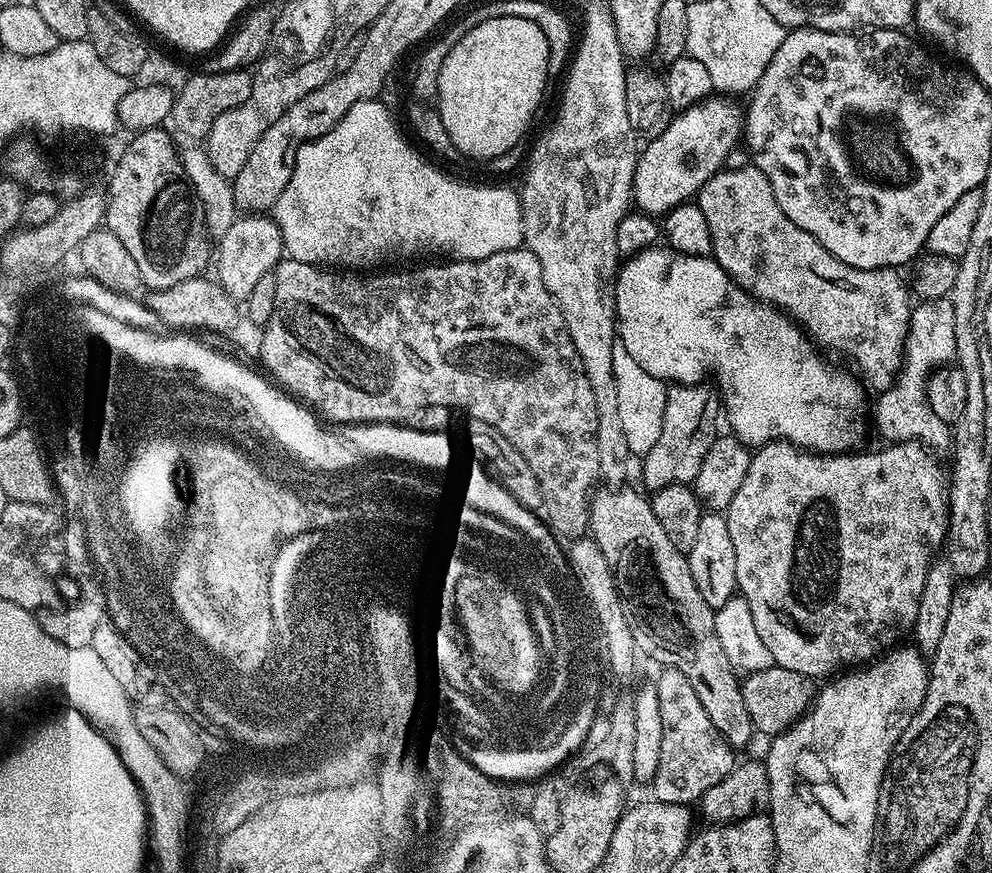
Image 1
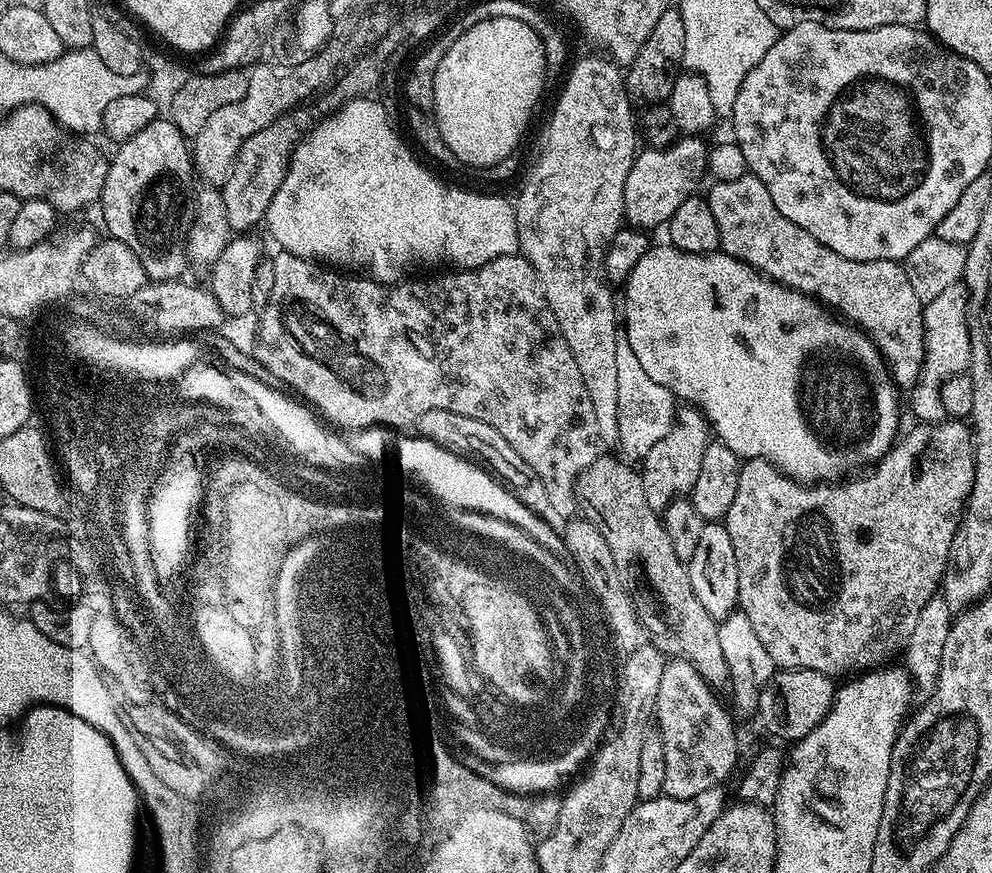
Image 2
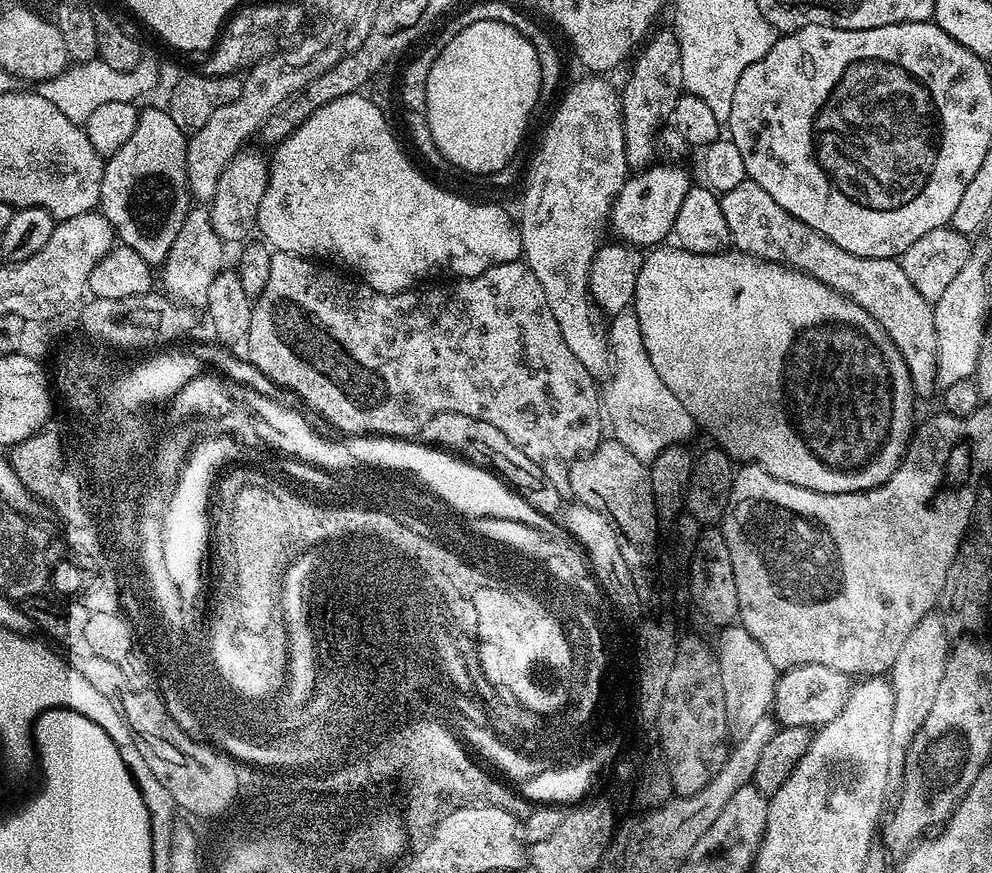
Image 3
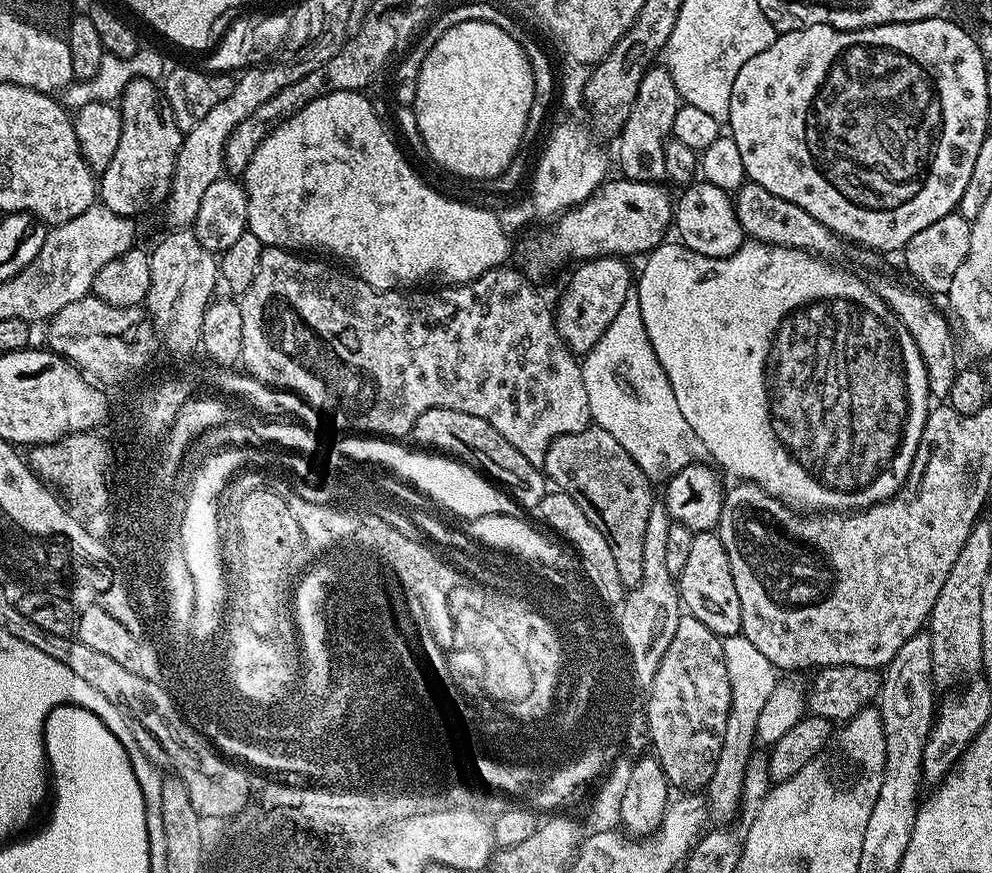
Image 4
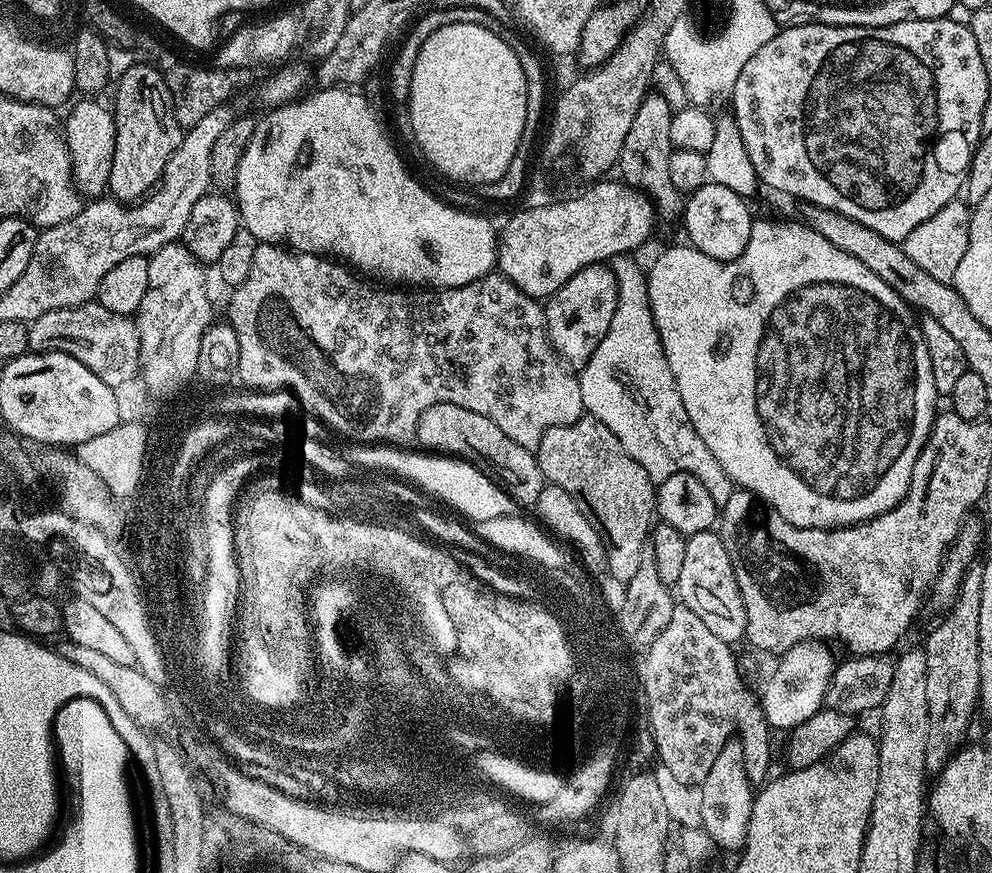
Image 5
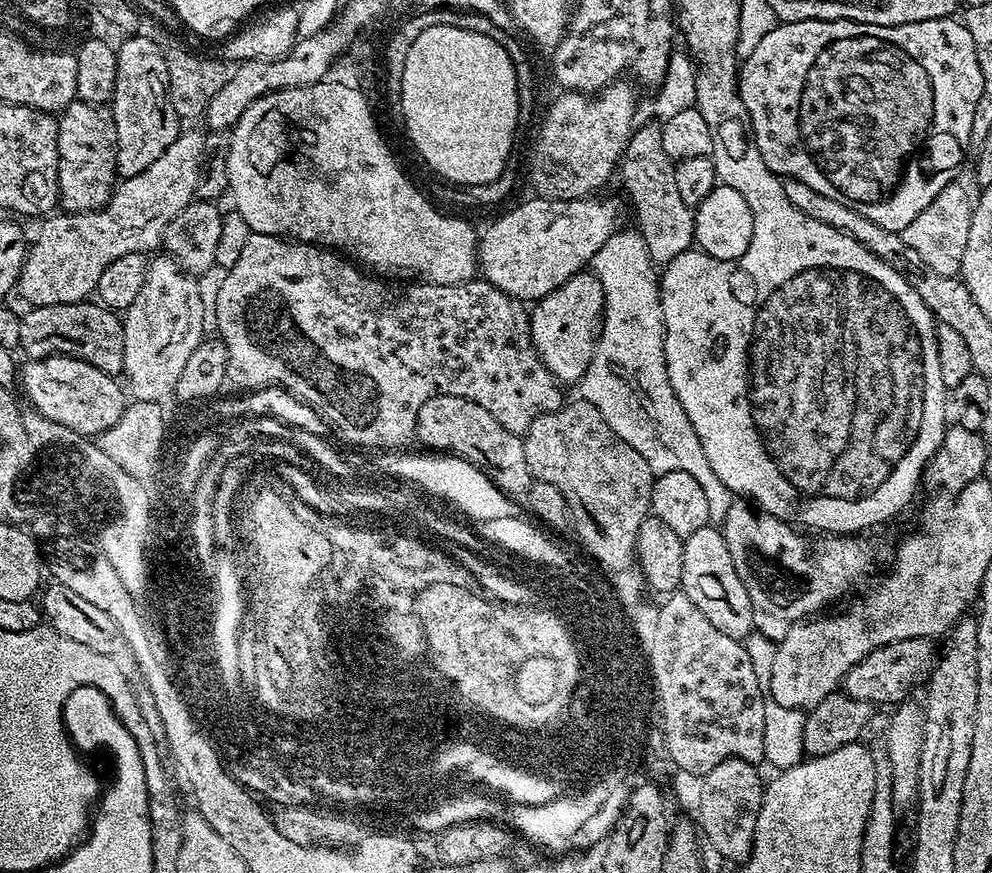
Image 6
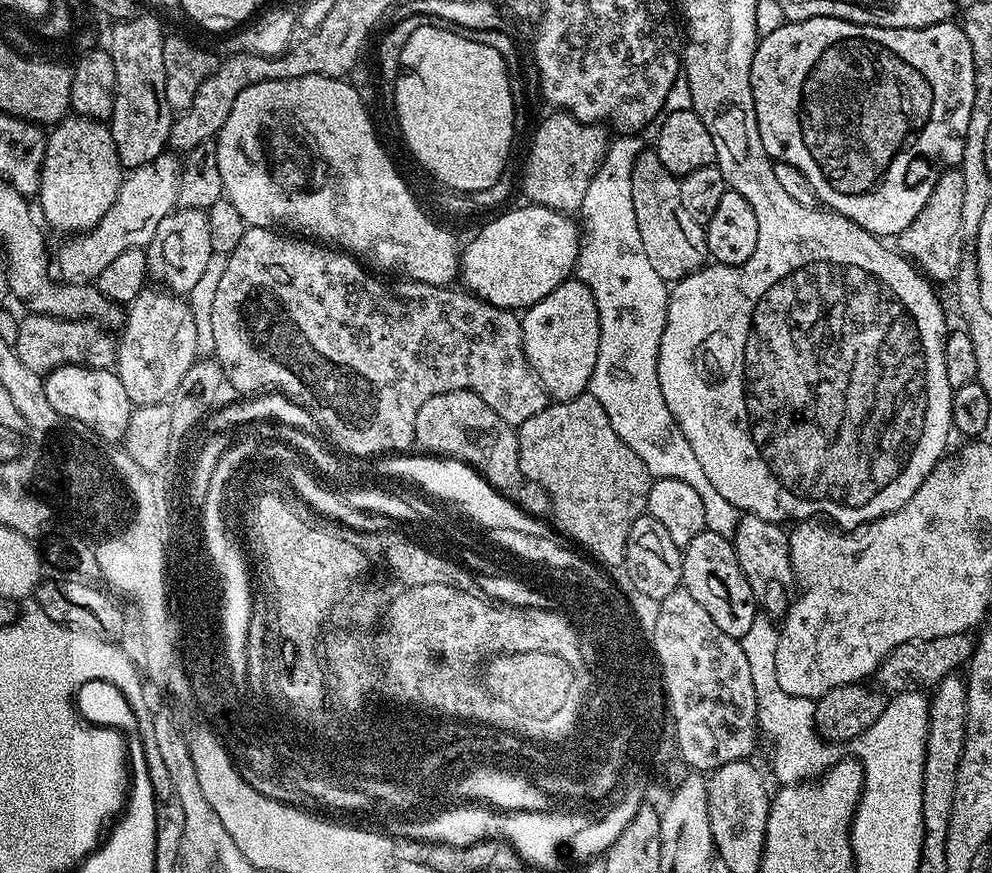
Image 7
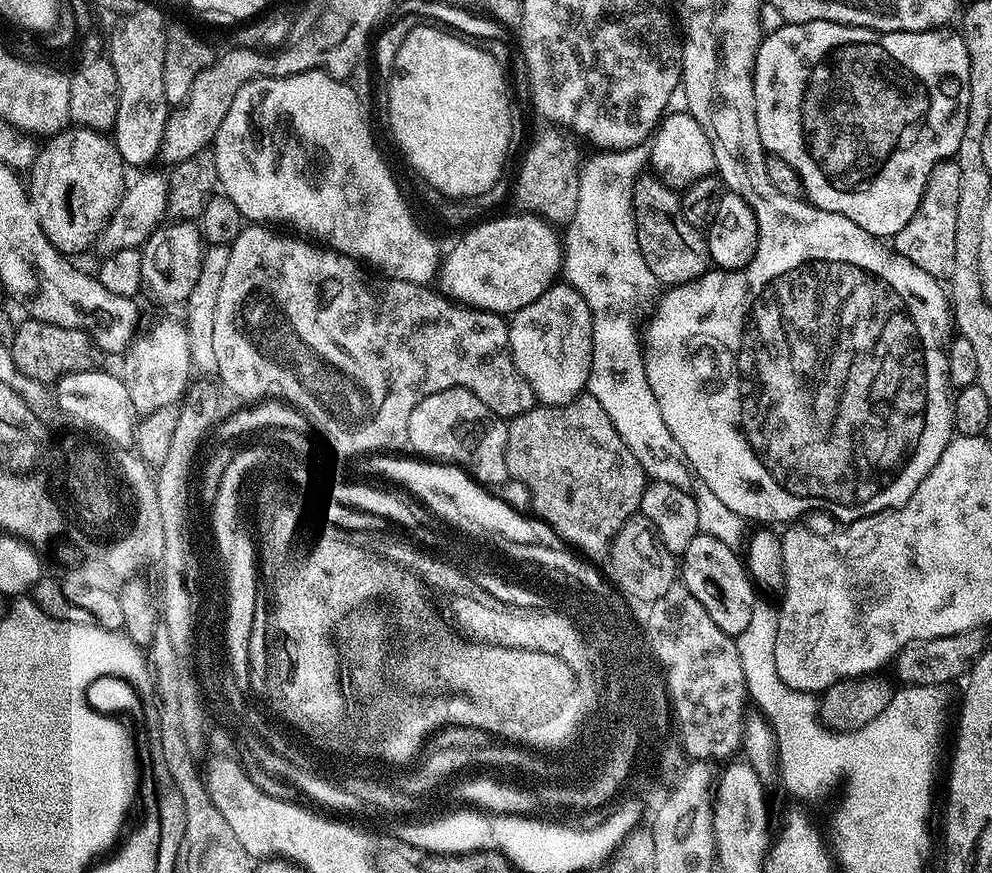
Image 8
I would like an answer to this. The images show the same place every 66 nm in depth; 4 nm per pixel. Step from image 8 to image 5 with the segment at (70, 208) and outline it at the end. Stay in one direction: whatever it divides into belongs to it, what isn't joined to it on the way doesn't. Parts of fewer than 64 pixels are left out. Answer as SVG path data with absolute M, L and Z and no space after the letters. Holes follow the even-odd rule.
M80 98L80 101L78 100L67 109L68 117L65 115L62 120L64 141L72 163L72 183L75 184L76 191L81 197L100 198L105 195L114 162L116 118L113 109L109 105L107 108L106 105L99 104L99 99Z

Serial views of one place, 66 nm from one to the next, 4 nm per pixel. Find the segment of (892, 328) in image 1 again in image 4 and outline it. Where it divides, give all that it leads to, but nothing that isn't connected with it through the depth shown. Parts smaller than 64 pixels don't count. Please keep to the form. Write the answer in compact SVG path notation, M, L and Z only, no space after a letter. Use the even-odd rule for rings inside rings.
M751 182L741 184L735 189L734 203L736 217L745 237L753 241L777 248L800 248L803 252L813 254L828 254L824 252L832 252L836 248L838 237L835 232L830 231L822 222L818 222L818 218L806 214L802 206L794 206L794 202L786 202L786 198L778 198L762 186ZM884 280L881 284L875 285L876 293L883 298L885 304L893 309L900 321L910 330L918 350L922 354L922 362L926 366L926 378L928 379L928 391L931 399L936 402L947 401L950 394L950 386L954 386L954 378L958 371L956 364L956 348L958 352L958 342L952 338L952 330L948 326L949 317L939 312L923 291L904 292L900 296L900 288L892 280Z

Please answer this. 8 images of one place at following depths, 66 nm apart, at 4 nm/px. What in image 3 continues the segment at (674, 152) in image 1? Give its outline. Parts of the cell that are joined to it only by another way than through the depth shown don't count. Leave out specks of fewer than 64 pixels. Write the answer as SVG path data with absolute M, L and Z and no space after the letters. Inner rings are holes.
M653 162L647 168L633 171L629 175L607 218L617 241L648 250L663 245L667 236L669 239L678 218L678 210L682 210L682 198L686 198L688 189L694 184L694 180L688 177L687 170L679 168L680 166L676 162Z

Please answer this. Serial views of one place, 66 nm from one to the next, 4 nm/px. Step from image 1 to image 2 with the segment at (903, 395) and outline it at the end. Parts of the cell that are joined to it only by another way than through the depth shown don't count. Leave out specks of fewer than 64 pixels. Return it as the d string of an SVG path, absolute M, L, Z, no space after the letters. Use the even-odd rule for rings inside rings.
M958 283L924 304L924 365L920 367L916 384L910 389L912 412L917 421L939 422L945 419L940 398L942 382L960 372L967 372L969 362L968 290L963 283Z

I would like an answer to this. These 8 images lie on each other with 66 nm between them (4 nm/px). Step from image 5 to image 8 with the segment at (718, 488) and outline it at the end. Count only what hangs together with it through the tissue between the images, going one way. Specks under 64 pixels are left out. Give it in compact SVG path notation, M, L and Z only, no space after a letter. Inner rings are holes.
M562 244L562 276L571 288L586 298L586 306L590 306L592 315L592 365L587 395L598 398L598 406L610 414L614 430L618 430L622 442L630 446L630 454L638 458L645 477L649 481L670 482L670 486L678 486L690 493L698 508L700 532L739 549L746 540L744 517L734 514L730 506L724 505L714 495L714 490L710 490L710 486L706 486L706 482L699 479L688 465L682 446L678 446L678 442L674 442L674 434L666 430L654 390L650 390L650 382L646 382L642 338L636 334L632 311L636 308L640 288L653 287L654 281L638 244Z

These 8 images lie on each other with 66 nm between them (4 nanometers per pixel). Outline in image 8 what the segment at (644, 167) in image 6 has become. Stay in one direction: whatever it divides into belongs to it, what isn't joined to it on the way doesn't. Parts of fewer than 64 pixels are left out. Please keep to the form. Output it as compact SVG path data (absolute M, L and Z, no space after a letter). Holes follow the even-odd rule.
M641 174L632 191L632 212L636 215L636 233L638 234L638 250L642 258L646 258L646 266L650 266L650 274L657 285L675 286L688 284L698 280L709 271L708 241L705 233L695 228L683 216L681 197L667 184L661 184L652 174Z

